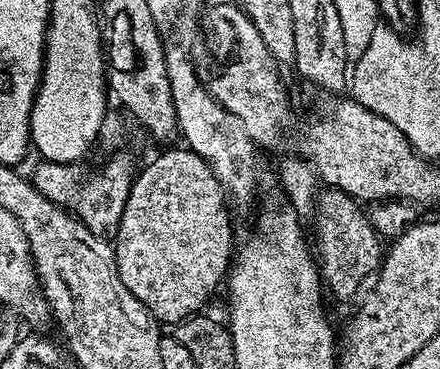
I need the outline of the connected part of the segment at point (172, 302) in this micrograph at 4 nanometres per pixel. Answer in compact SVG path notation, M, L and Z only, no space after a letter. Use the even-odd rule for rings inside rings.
M181 148L182 150L166 150L163 154L158 154L146 167L137 171L134 183L130 189L130 195L128 196L128 204L124 204L124 212L122 213L122 219L118 225L118 232L113 239L112 245L115 254L116 268L119 270L120 280L124 282L124 287L128 288L128 291L132 292L132 295L136 296L151 316L159 324L177 324L183 322L186 318L192 318L195 314L199 313L203 309L202 306L210 297L214 294L214 289L218 285L223 285L224 279L227 277L228 271L232 265L232 251L236 246L236 238L234 242L234 226L230 223L230 210L226 207L228 203L228 195L223 190L220 180L215 176L214 169L207 164L203 158L196 156L196 152L192 152L188 148Z

